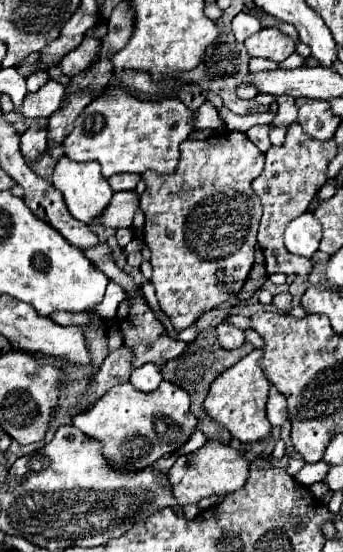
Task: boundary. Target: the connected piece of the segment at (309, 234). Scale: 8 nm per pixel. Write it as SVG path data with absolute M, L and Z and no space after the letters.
M304 212L302 216L294 218L284 232L284 242L288 252L306 258L310 258L318 250L320 238L322 238L322 228L312 212Z

